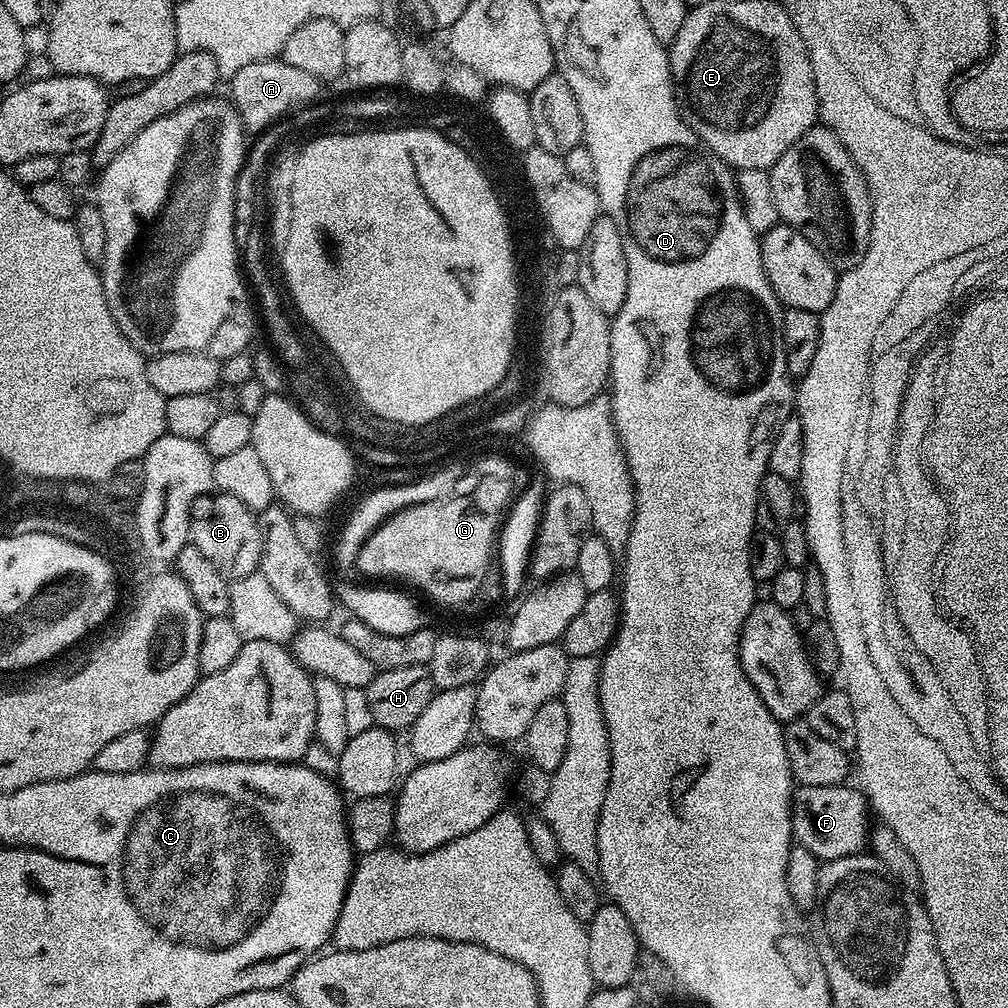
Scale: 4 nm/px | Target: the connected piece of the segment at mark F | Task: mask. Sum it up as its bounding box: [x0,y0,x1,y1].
[792,783,870,860]

